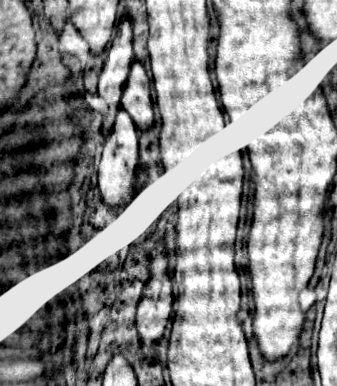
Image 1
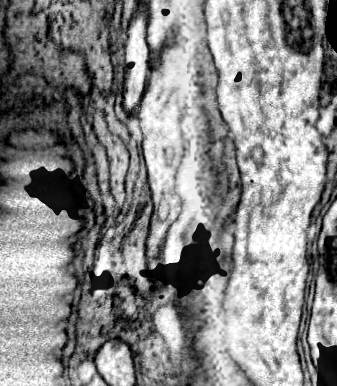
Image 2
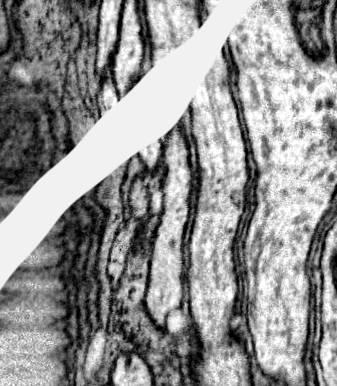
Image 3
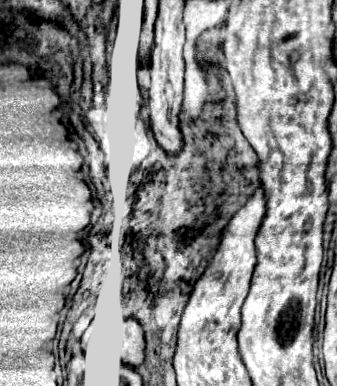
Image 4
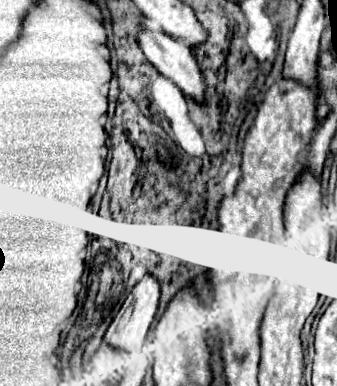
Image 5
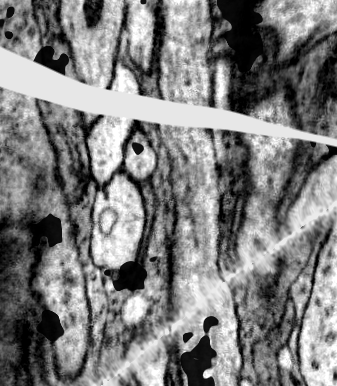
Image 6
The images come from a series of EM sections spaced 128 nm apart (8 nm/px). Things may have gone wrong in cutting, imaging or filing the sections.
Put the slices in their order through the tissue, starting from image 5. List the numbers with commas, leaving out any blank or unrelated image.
5, 4, 2, 3, 1, 6

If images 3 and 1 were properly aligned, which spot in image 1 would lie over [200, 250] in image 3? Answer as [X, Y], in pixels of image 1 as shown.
[191, 244]

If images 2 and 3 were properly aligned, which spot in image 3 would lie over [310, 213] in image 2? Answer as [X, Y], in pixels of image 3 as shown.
[318, 227]

